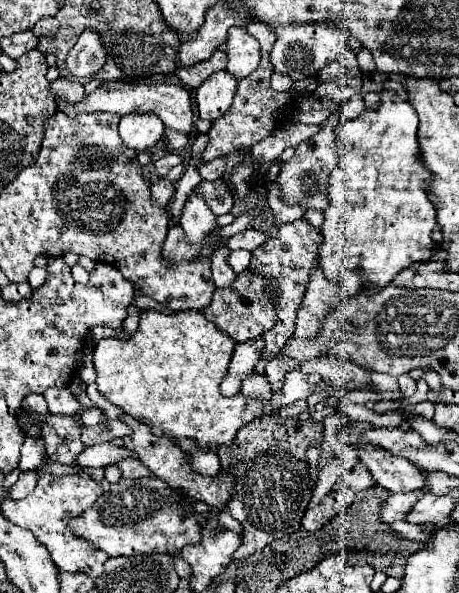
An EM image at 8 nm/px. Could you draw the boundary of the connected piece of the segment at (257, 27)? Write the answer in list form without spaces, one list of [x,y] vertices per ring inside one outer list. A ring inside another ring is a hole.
[[[251,21],[247,25],[247,31],[261,43],[261,51],[263,51],[263,57],[261,57],[261,65],[257,67],[257,71],[251,73],[251,77],[245,77],[239,81],[239,87],[237,87],[237,93],[235,93],[235,101],[229,109],[227,115],[219,117],[217,121],[213,121],[211,129],[209,129],[209,145],[205,147],[205,151],[201,153],[201,161],[213,161],[217,157],[223,157],[227,155],[229,151],[233,151],[235,147],[253,147],[255,143],[259,143],[261,139],[265,139],[267,135],[271,135],[283,121],[279,117],[279,111],[281,109],[291,109],[297,105],[297,99],[289,93],[277,93],[269,87],[269,79],[273,75],[273,69],[271,69],[271,61],[269,61],[269,51],[271,51],[271,45],[275,41],[275,33],[271,27],[259,23],[259,21]]]

